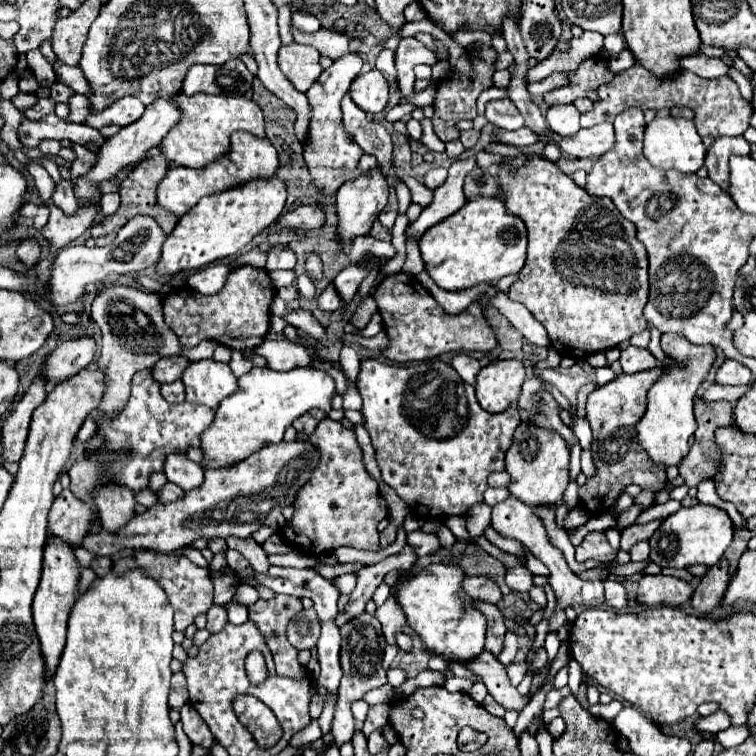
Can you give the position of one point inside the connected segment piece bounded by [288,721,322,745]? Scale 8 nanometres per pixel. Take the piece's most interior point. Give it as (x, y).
(311, 732)

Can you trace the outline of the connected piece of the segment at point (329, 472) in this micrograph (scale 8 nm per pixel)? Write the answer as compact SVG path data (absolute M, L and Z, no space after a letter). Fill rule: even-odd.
M324 417L314 433L298 433L298 441L308 441L320 451L320 463L308 483L304 483L294 497L294 515L286 521L282 533L290 545L300 547L310 555L326 555L336 547L378 549L378 523L388 517L388 505L378 491L378 481L366 471L362 463L362 449L356 443L352 429L340 421Z

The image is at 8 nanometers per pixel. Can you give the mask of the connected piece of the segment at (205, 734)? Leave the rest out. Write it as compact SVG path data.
M186 703L186 705L180 709L180 713L182 713L184 733L190 737L190 741L192 741L194 745L208 745L208 747L216 745L216 739L212 737L208 725L204 725L202 717L196 713L196 709L192 709L192 705Z

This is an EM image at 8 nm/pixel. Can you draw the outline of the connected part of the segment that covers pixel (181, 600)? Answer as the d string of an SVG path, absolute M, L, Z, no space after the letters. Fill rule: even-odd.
M136 551L136 555L116 561L112 569L116 573L124 573L128 569L144 569L148 575L156 577L156 581L162 585L162 589L168 593L168 599L174 607L174 629L184 631L190 623L194 623L194 617L200 613L206 613L212 603L212 578L210 571L194 565L188 557L178 553L156 553L156 551Z

